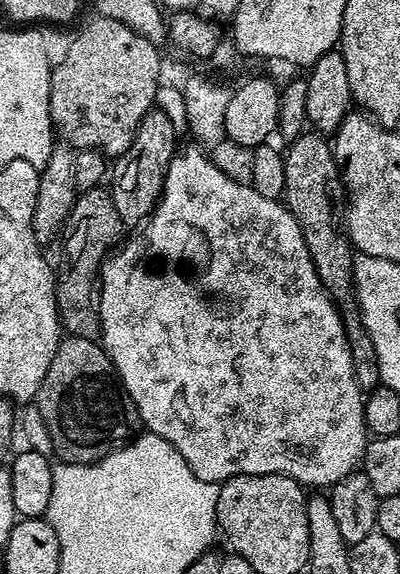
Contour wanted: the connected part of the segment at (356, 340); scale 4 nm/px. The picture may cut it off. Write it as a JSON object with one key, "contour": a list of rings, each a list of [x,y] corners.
{"contour":[[[301,134],[295,142],[286,148],[287,164],[285,165],[283,199],[287,210],[291,212],[305,237],[309,257],[313,257],[313,265],[317,269],[317,277],[321,277],[323,287],[338,304],[339,314],[347,322],[347,344],[352,353],[358,352],[353,354],[353,373],[357,377],[357,385],[366,393],[374,387],[380,386],[381,383],[379,366],[377,365],[377,349],[373,349],[373,337],[369,337],[369,333],[360,322],[361,316],[358,306],[353,302],[352,252],[341,235],[341,240],[339,240],[339,235],[335,232],[335,215],[331,212],[330,179],[330,175],[336,174],[337,171],[333,158],[333,147],[321,135],[310,134]]]}

